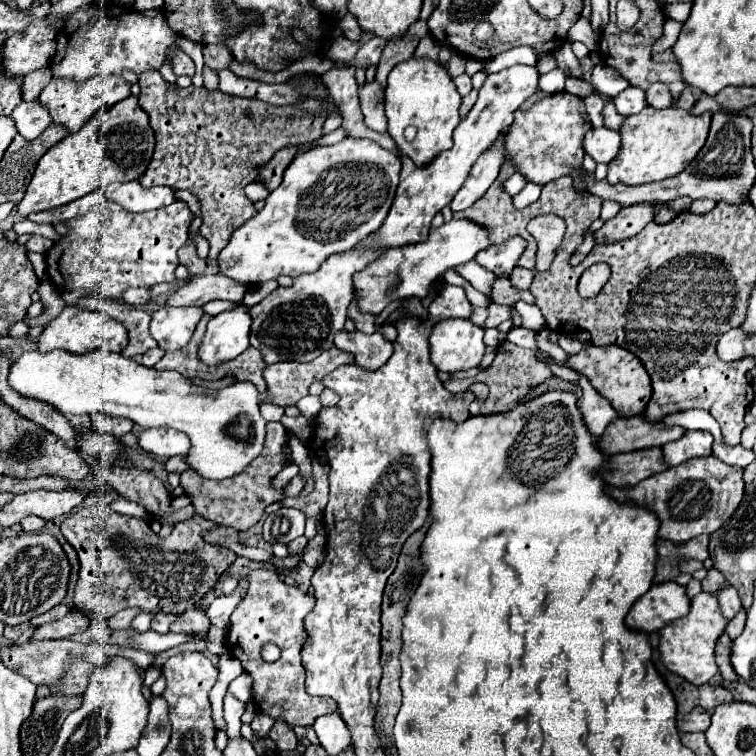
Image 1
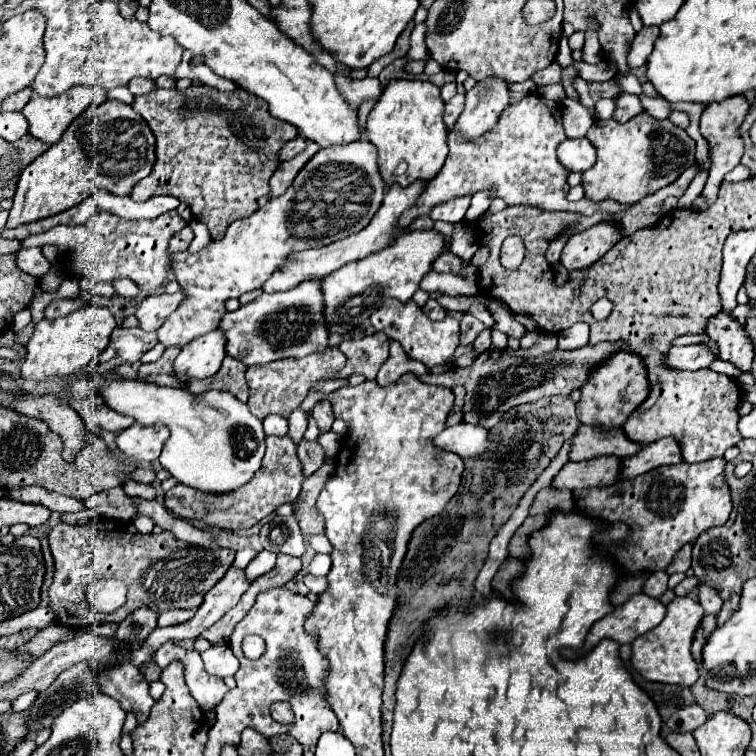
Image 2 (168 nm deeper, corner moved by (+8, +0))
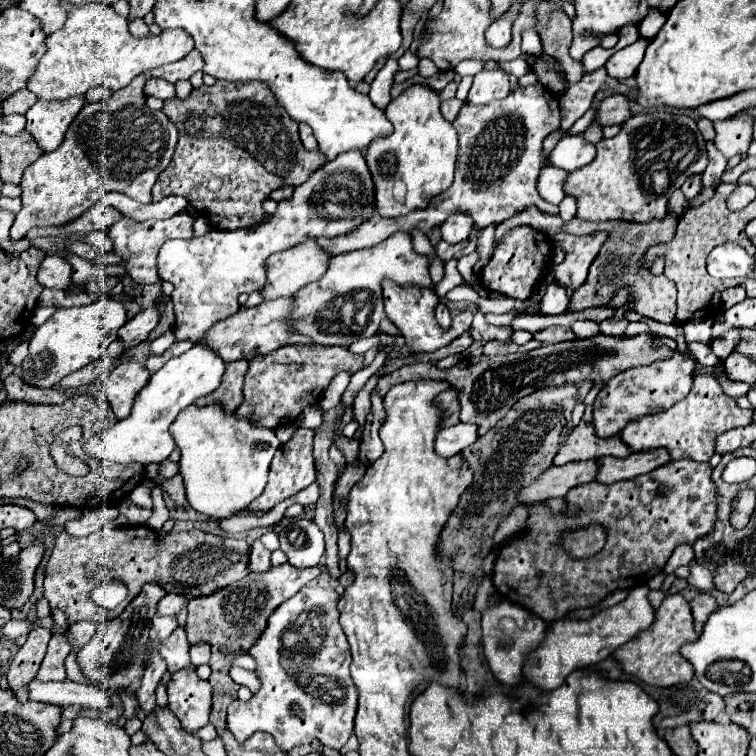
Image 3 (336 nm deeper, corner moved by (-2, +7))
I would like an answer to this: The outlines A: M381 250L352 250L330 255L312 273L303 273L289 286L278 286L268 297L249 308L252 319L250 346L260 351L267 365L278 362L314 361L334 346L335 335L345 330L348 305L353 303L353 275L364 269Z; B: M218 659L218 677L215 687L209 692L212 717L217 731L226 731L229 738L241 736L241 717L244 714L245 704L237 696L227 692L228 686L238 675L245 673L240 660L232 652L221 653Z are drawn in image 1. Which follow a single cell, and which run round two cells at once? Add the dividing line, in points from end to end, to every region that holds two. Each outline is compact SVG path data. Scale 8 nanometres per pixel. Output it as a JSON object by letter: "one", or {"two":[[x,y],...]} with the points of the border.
{"A":"one","B":{"two":[[226,691],[222,700],[222,712],[227,731]]}}

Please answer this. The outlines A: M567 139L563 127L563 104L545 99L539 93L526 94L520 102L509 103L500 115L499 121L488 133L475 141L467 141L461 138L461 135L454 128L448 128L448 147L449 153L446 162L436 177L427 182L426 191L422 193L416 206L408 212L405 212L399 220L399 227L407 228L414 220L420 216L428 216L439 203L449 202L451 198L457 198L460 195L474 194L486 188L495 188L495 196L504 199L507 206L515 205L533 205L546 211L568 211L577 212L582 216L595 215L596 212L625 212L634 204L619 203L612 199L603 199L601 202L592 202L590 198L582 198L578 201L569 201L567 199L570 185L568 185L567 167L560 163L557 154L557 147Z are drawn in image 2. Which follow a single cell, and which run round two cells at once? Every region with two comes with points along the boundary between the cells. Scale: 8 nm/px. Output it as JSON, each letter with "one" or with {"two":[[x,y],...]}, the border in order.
{"A":"one"}

